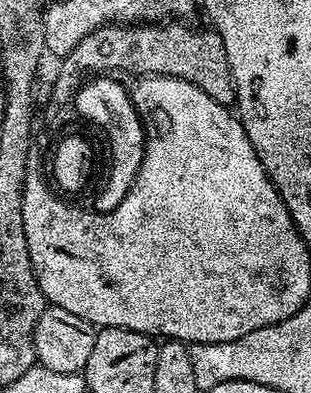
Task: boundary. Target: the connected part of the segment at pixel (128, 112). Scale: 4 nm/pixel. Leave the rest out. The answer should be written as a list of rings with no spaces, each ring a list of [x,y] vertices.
[[[95,76],[87,82],[75,94],[75,110],[87,122],[103,129],[107,142],[111,145],[111,171],[107,174],[107,183],[96,200],[94,209],[101,214],[113,212],[121,200],[129,192],[133,180],[143,163],[143,121],[139,119],[139,113],[131,102],[128,87],[122,86],[115,76]]]

